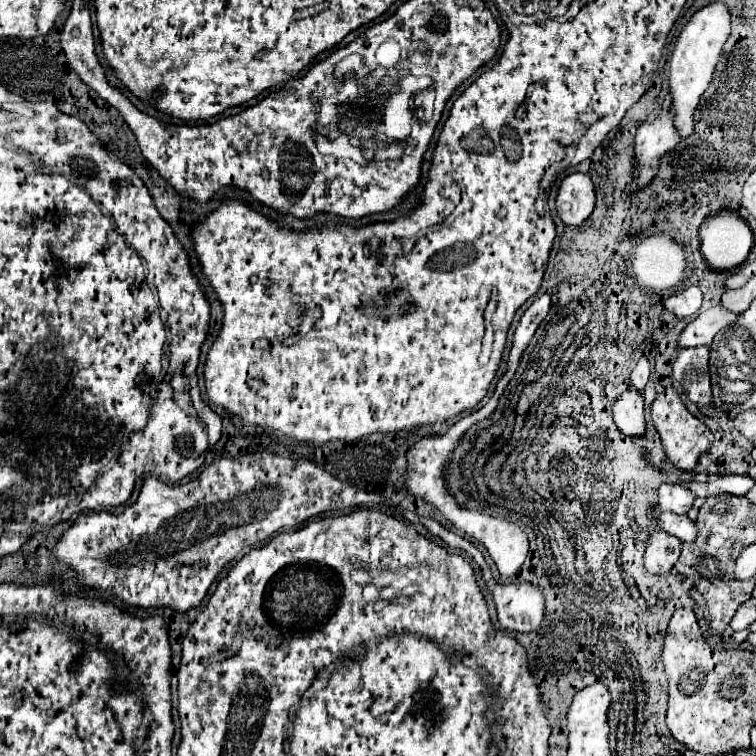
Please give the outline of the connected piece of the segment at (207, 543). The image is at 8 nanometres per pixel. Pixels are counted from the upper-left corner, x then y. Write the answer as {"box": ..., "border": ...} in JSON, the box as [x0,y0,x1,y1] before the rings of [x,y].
{"box":[52,451,382,612],"border":[[[262,451],[247,452],[235,458],[225,455],[188,484],[168,486],[158,478],[148,478],[136,504],[128,506],[118,516],[108,512],[80,516],[54,546],[52,554],[72,566],[78,576],[82,576],[84,586],[96,586],[112,592],[128,606],[168,606],[172,610],[178,608],[178,612],[186,612],[202,602],[210,584],[226,562],[232,562],[240,552],[246,552],[248,546],[264,542],[280,528],[296,528],[310,516],[380,502],[382,498],[376,492],[358,490],[346,482],[340,482],[308,458]]]}

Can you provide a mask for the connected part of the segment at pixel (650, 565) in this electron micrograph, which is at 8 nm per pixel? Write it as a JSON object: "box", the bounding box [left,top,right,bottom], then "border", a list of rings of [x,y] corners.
{"box":[644,528,682,576],"border":[[[656,528],[650,536],[644,554],[644,566],[654,576],[666,576],[674,568],[682,550],[682,540],[666,534],[664,530]]]}

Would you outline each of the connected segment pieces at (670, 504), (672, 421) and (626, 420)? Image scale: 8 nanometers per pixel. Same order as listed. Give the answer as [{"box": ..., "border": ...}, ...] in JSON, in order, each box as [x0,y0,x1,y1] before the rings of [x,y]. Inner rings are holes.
[{"box":[658,484,694,514],"border":[[[662,484],[660,490],[658,490],[658,496],[660,496],[660,504],[658,508],[662,512],[670,510],[670,512],[676,512],[676,514],[686,514],[692,504],[694,504],[694,494],[682,486],[682,484]]]},{"box":[652,386,714,472],"border":[[[668,386],[662,394],[656,396],[656,400],[652,404],[652,420],[654,420],[654,426],[656,426],[658,434],[660,434],[660,440],[664,444],[664,452],[666,452],[668,460],[680,470],[692,472],[698,458],[704,452],[708,452],[712,448],[712,444],[714,444],[714,434],[706,428],[704,422],[700,422],[698,418],[694,418],[686,410],[684,402],[680,400],[678,392],[672,386]]]},{"box":[614,390,646,438],"border":[[[626,390],[614,402],[614,420],[624,436],[644,438],[646,436],[646,418],[644,418],[642,394],[634,394],[634,390]]]}]

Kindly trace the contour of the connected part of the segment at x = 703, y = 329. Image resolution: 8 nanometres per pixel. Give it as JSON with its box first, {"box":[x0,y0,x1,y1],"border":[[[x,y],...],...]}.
{"box":[680,306,738,348],"border":[[[714,306],[700,316],[696,316],[680,334],[680,348],[692,348],[692,346],[702,346],[710,344],[712,338],[726,328],[728,324],[734,324],[738,320],[738,314],[728,312],[722,306]]]}

